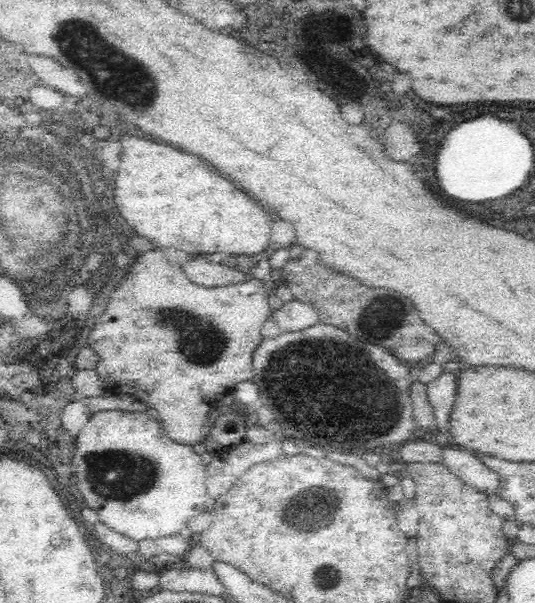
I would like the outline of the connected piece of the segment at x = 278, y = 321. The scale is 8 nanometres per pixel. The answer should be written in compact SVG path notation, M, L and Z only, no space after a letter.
M293 300L285 306L271 309L269 318L261 328L261 335L263 338L276 338L285 332L299 332L319 322L318 310L313 305Z

